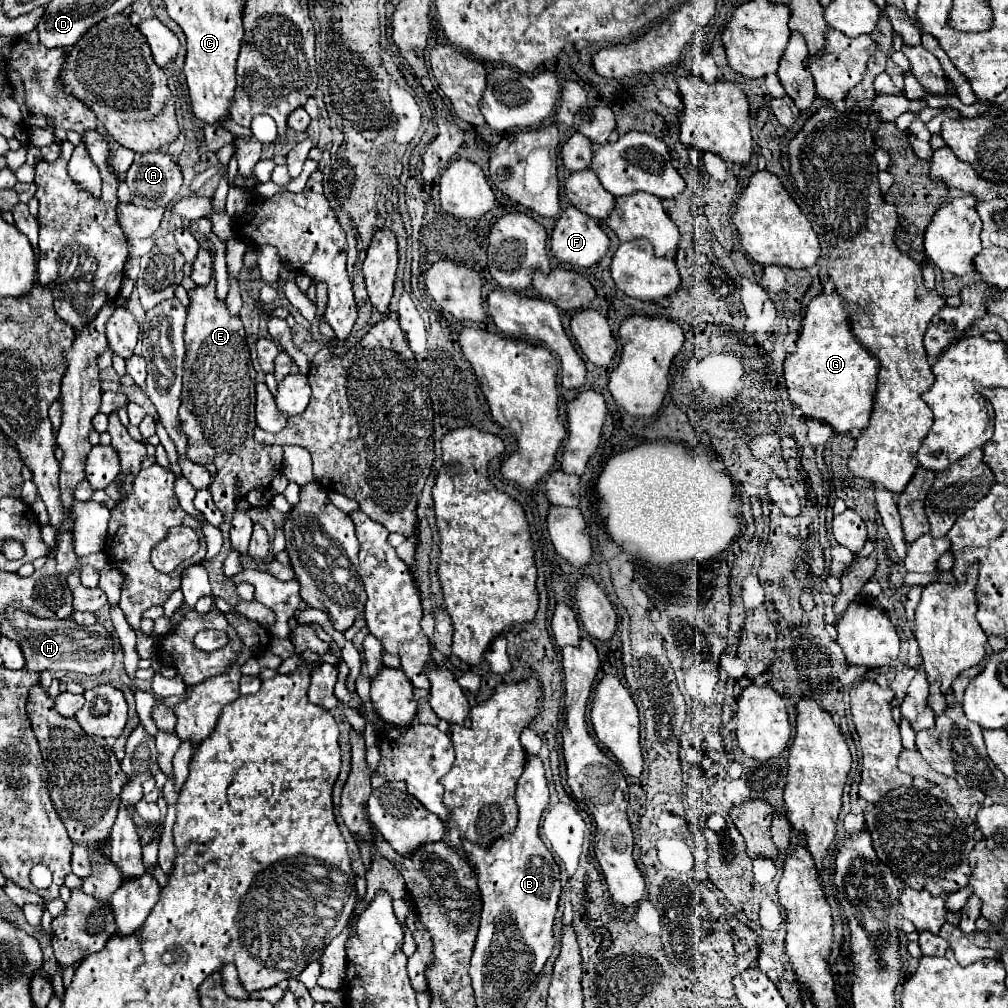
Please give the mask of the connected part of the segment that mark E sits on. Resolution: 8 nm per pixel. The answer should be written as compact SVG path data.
M215 279L207 287L197 287L189 293L191 305L187 309L185 323L185 371L183 371L183 399L179 407L181 427L187 435L187 457L199 465L215 465L217 475L213 485L209 487L215 505L223 515L235 511L235 499L239 495L247 495L253 489L269 489L275 475L281 473L283 447L279 445L263 445L253 439L253 431L257 427L255 421L255 369L249 357L249 349L245 343L245 329L239 317L231 317L227 311L227 303L219 301L215 295Z

